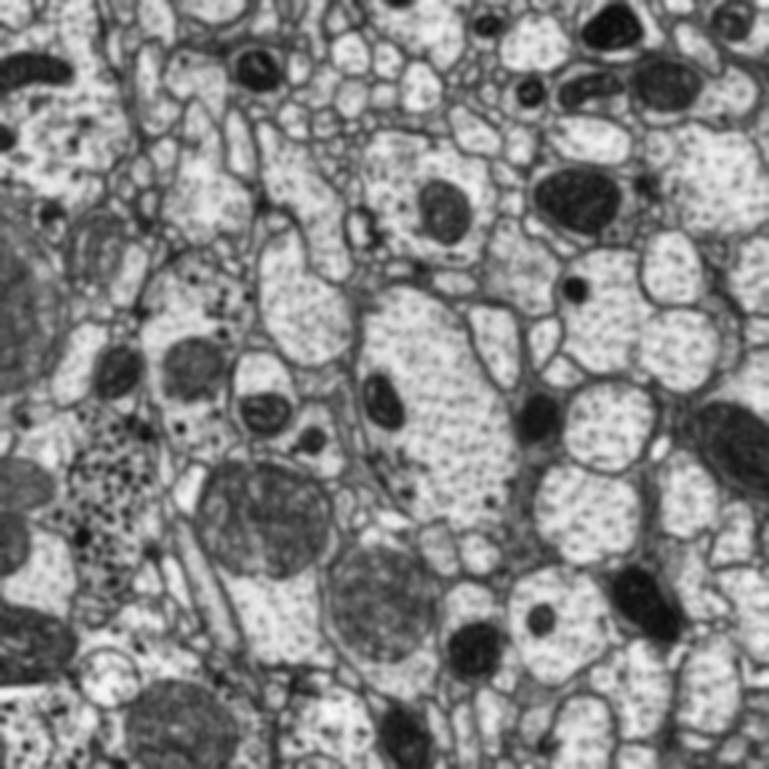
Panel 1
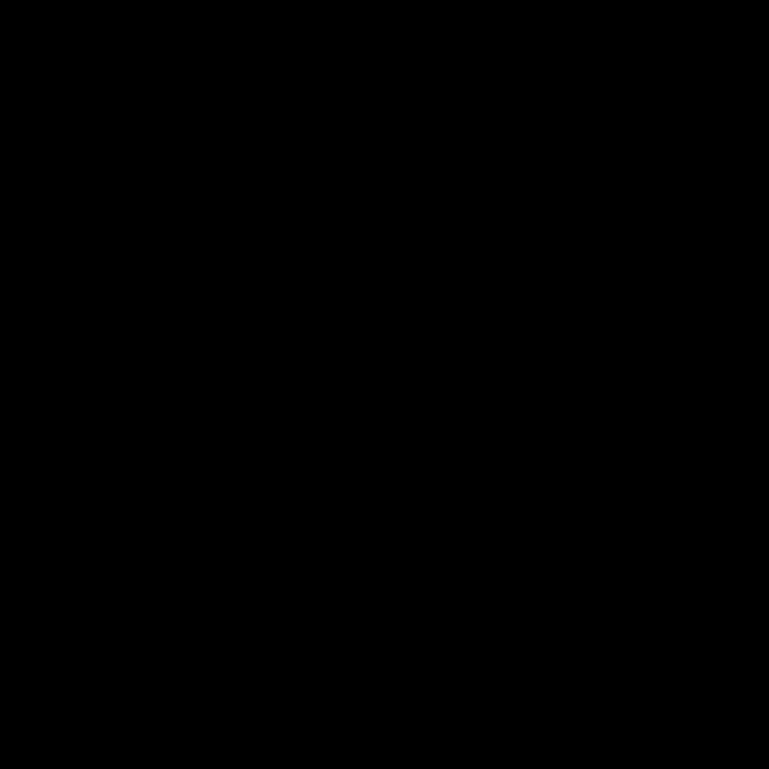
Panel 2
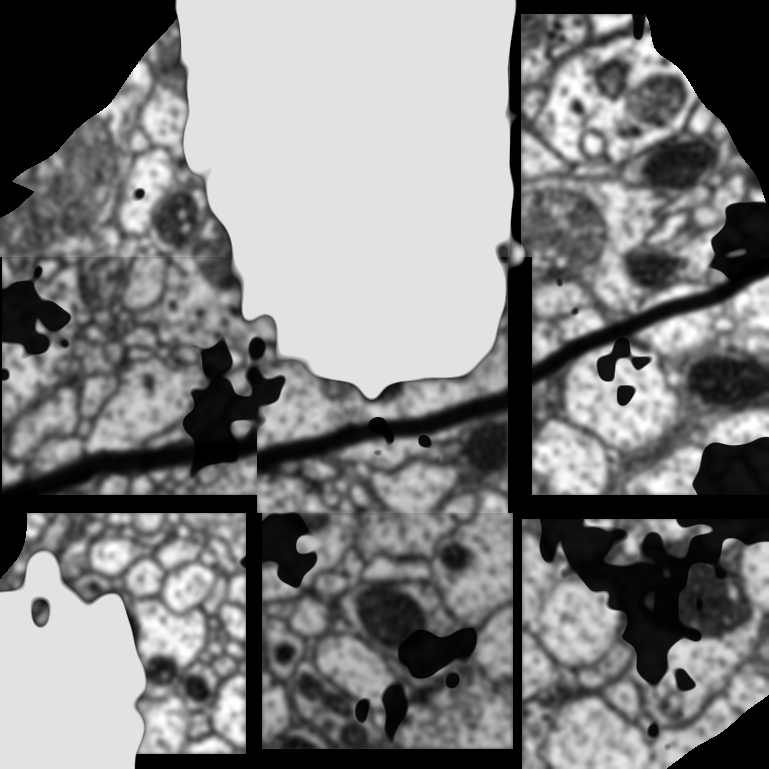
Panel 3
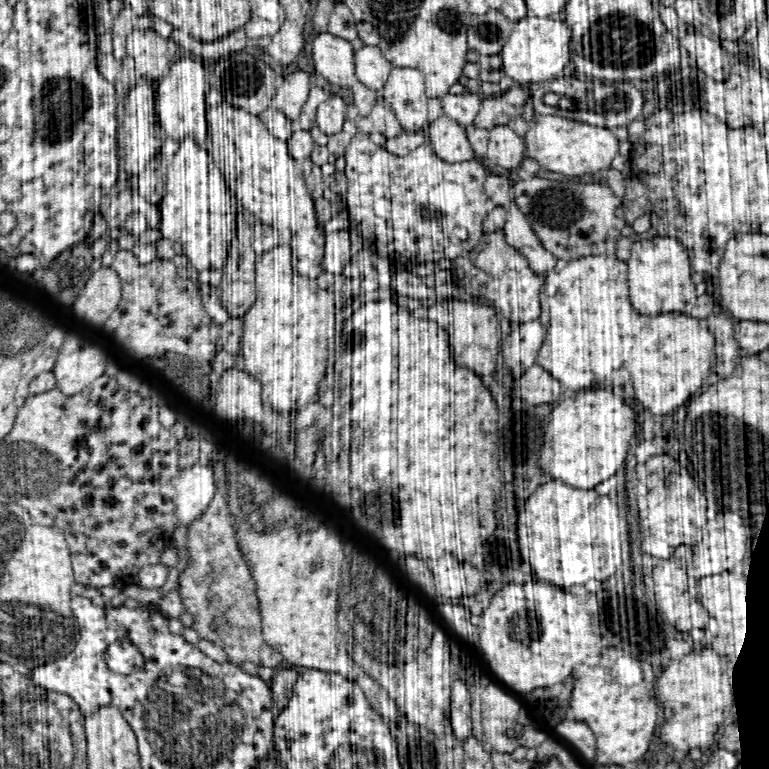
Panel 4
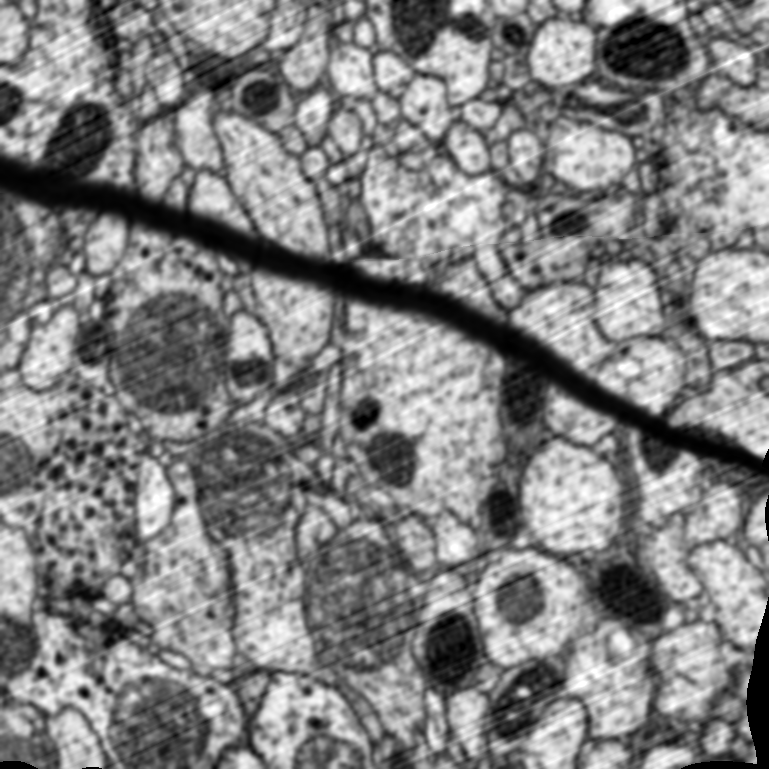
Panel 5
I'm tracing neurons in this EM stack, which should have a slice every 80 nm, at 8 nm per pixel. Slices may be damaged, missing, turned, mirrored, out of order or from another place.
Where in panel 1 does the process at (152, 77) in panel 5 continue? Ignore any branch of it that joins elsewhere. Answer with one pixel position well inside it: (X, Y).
(155, 17)

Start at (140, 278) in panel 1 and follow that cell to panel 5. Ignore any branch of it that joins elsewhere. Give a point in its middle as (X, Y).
(107, 239)

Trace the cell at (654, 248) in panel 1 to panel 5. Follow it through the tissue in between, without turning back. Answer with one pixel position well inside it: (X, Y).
(627, 303)

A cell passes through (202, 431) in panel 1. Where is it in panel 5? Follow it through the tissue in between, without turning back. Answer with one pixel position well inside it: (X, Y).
(168, 359)

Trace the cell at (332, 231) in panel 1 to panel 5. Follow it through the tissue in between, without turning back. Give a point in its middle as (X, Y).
(287, 211)

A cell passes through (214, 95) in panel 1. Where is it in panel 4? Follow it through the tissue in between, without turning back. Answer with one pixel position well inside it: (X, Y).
(180, 102)

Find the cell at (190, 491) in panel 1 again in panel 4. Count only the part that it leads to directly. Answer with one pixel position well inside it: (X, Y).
(194, 486)

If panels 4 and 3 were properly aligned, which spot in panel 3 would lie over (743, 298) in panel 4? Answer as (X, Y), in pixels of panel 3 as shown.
(588, 713)

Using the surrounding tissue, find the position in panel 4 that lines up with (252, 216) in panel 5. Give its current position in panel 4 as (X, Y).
(234, 193)

